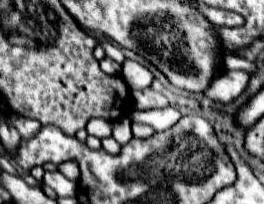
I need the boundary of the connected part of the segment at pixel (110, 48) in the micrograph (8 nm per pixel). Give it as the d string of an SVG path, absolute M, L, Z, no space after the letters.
M91 33L93 37L99 37L99 41L101 41L101 47L105 49L105 53L107 53L107 57L111 57L113 61L117 61L119 65L123 65L123 61L125 61L125 57L123 57L123 53L121 53L121 49L119 47L115 47L115 45L109 45L107 43L107 39L103 37L103 35L97 35L97 33Z

